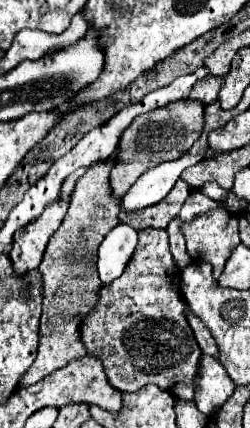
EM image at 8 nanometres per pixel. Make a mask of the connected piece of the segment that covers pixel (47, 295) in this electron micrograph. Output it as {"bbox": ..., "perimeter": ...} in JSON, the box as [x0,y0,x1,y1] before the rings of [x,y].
{"bbox":[18,160,120,388],"perimeter":[[[112,160],[90,166],[90,170],[76,182],[70,196],[68,212],[60,228],[50,238],[42,264],[42,318],[40,318],[40,346],[34,364],[28,368],[18,388],[32,386],[52,374],[58,368],[70,364],[70,360],[80,360],[86,356],[86,348],[78,336],[78,324],[96,304],[96,290],[102,286],[96,272],[96,250],[104,236],[120,222],[118,204],[120,200],[110,196],[110,176]]]}

